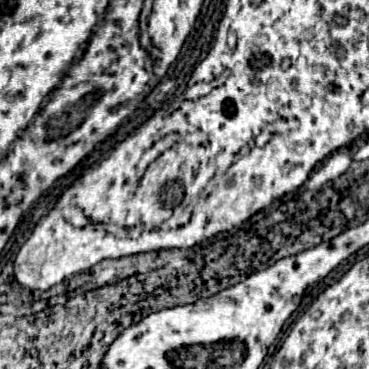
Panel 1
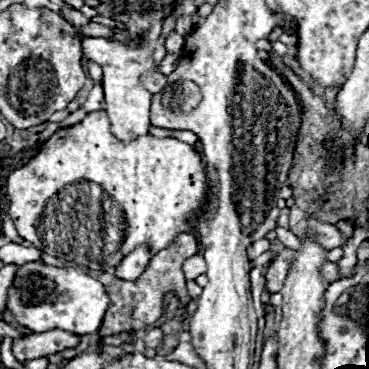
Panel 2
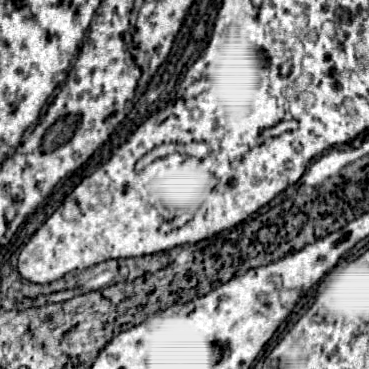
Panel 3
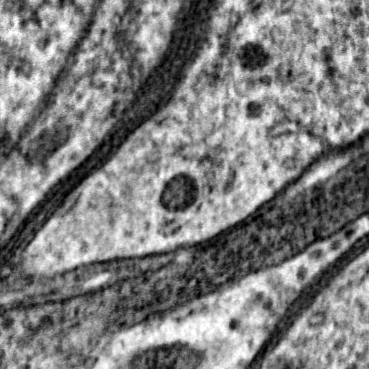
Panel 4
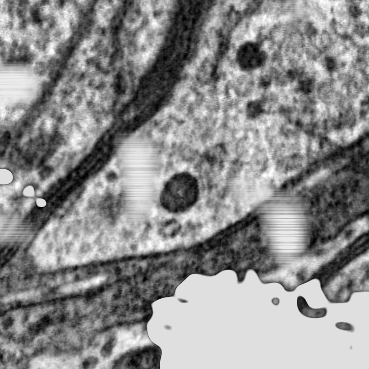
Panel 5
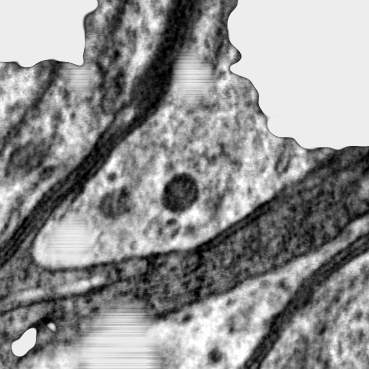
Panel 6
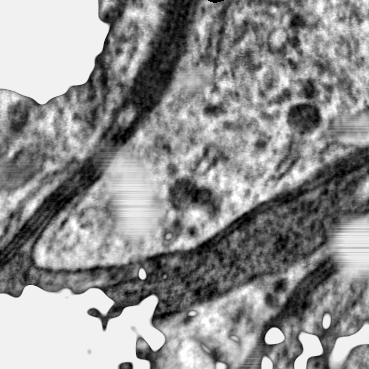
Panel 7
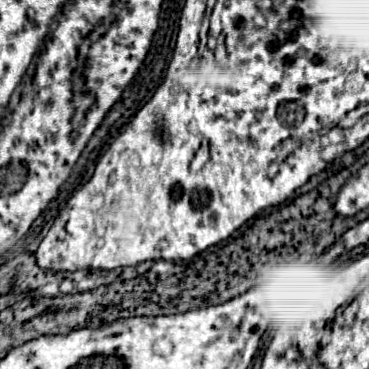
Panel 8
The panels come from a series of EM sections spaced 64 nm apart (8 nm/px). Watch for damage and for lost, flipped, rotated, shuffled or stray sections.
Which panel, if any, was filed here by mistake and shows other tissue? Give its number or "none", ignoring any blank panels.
2

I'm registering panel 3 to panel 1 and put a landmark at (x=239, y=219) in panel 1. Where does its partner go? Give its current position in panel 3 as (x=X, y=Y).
(x=245, y=211)

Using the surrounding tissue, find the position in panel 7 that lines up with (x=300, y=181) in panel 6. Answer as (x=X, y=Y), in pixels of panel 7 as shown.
(x=303, y=181)

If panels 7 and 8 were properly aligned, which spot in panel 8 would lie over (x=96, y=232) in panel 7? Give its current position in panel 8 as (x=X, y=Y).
(x=92, y=234)

